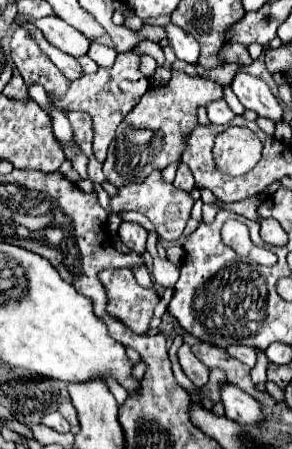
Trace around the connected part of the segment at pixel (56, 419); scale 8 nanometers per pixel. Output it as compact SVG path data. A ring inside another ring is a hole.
M59 412L45 414L45 416L43 416L43 424L45 424L45 426L51 426L51 428L57 430L57 432L69 432L69 424L67 424L67 420L65 420Z

